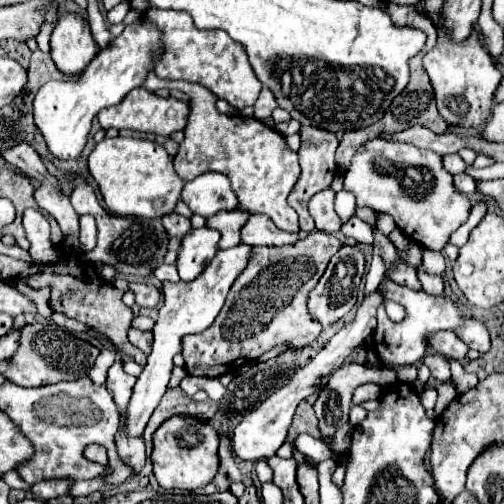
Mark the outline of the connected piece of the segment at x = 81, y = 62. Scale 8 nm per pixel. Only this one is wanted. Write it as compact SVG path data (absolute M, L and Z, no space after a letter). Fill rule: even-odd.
M62 14L58 26L52 30L50 54L56 68L66 76L78 76L100 52L90 34L90 26L78 14Z

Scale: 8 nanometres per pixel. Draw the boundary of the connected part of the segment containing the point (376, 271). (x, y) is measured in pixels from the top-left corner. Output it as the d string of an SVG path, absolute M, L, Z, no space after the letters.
M374 256L372 264L370 264L370 270L368 270L368 274L366 274L366 288L364 288L365 297L368 296L370 292L374 292L374 290L376 290L378 282L382 282L382 278L384 278L384 266L382 266L382 258Z

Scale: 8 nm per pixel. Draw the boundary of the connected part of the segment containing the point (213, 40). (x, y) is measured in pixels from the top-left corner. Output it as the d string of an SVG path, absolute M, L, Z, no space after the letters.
M150 8L144 18L158 22L164 32L164 54L160 56L154 72L168 80L198 82L212 90L218 98L230 102L236 110L252 106L262 90L262 82L256 78L246 52L224 30L198 30L190 14L174 14L174 10Z

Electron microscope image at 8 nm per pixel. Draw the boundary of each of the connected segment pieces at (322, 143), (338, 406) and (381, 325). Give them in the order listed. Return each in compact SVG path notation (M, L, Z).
M300 126L300 138L302 138L302 144L300 144L300 150L298 150L298 156L300 156L300 168L302 168L302 174L296 182L296 186L292 188L290 196L288 196L288 204L298 212L300 216L300 230L304 232L312 232L314 230L314 220L310 218L308 214L308 200L312 198L314 192L320 192L320 190L326 190L336 174L336 162L334 162L334 152L338 148L338 138L334 134L330 134L328 130L318 130L318 128L312 128L312 126Z
M356 362L344 364L334 372L334 378L330 378L326 388L320 390L314 410L318 416L320 434L328 446L334 432L348 422L354 390L366 382L380 382L380 386L386 386L390 382L388 370L376 370Z
M384 280L380 284L380 292L384 300L394 300L398 304L402 304L408 312L408 316L404 318L404 322L396 324L386 316L384 306L378 306L378 328L374 332L374 346L378 350L378 354L382 356L382 360L386 362L386 366L406 366L406 364L416 364L422 360L424 352L426 352L426 342L424 338L436 330L450 330L454 332L464 344L468 344L468 348L474 348L478 352L488 352L490 350L490 334L488 328L478 322L476 318L466 318L460 308L456 306L456 302L448 296L432 296L424 290L412 290L408 286L400 286L392 280Z

